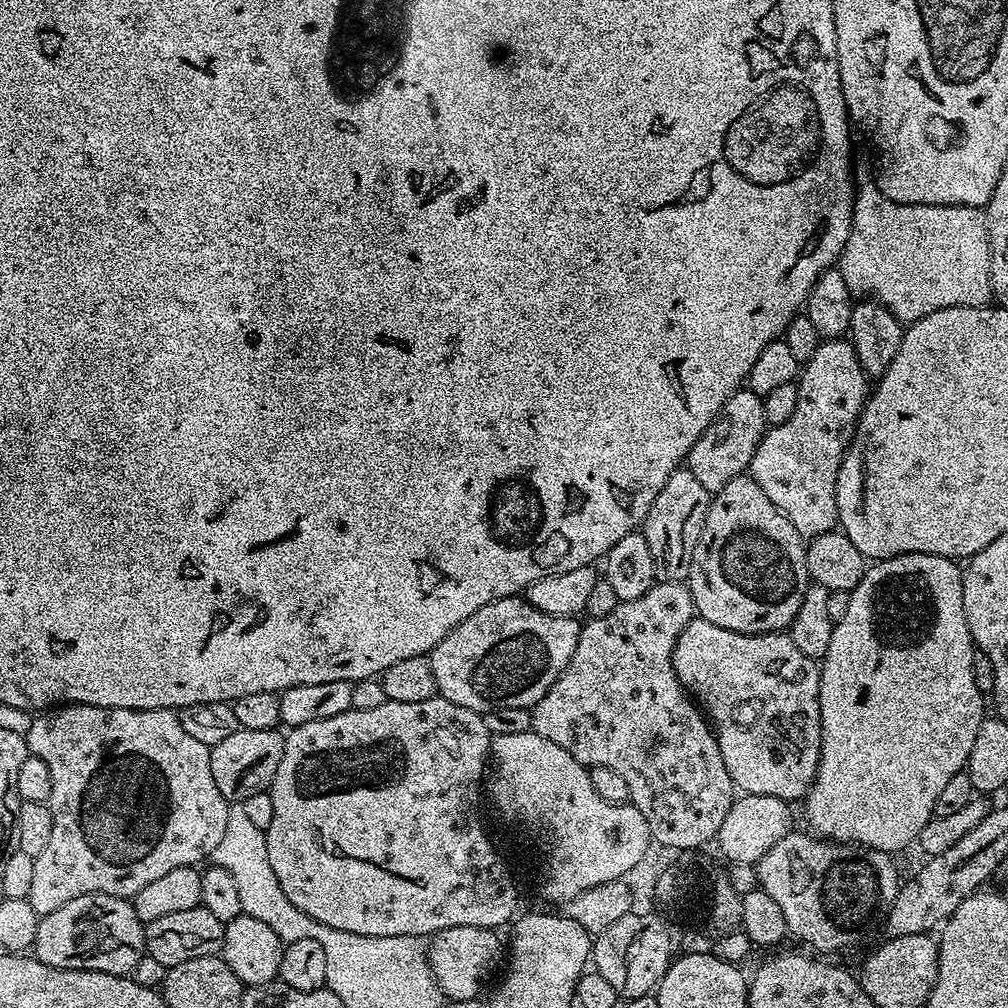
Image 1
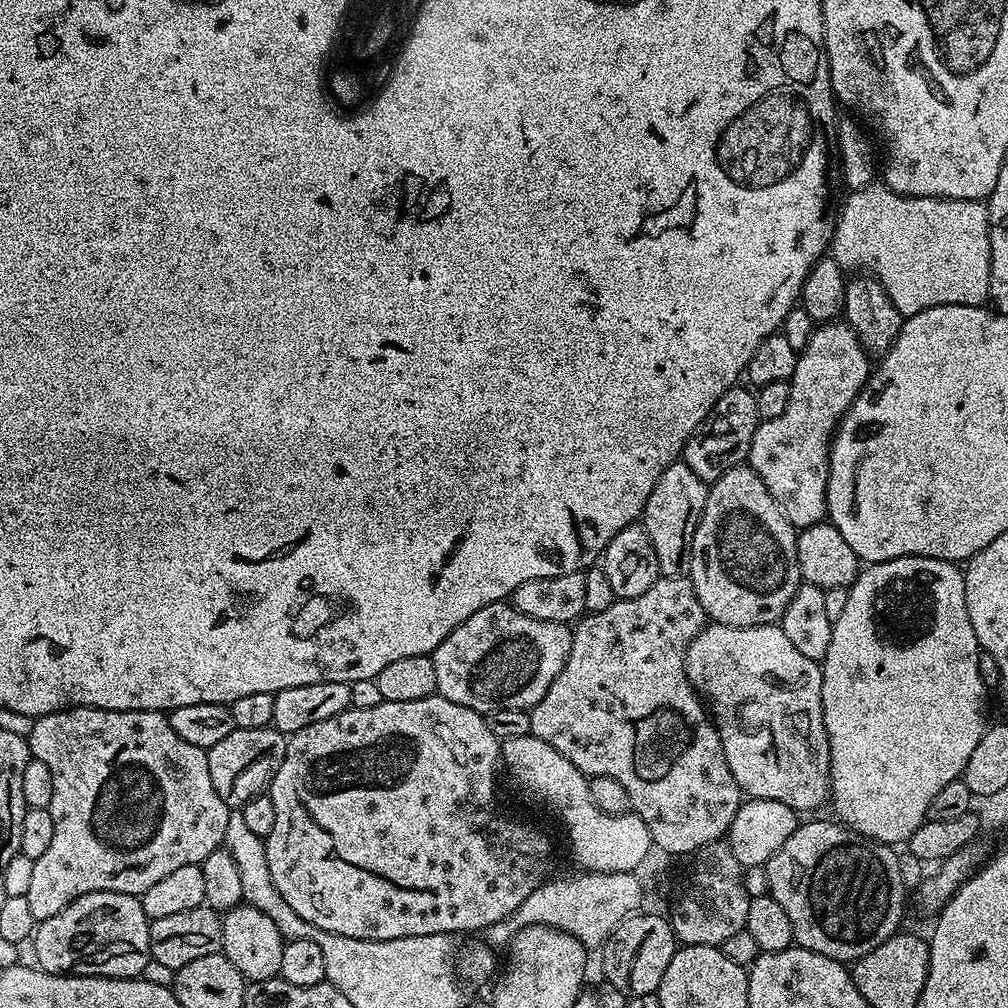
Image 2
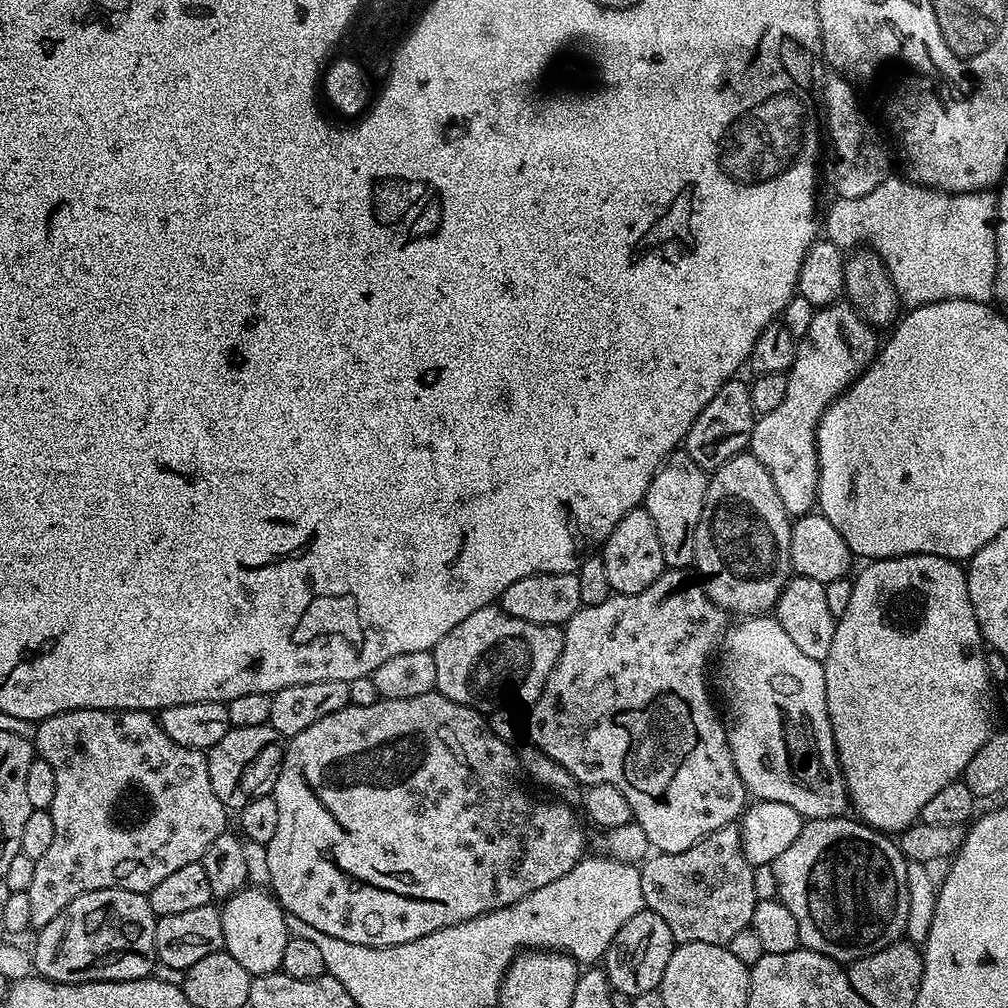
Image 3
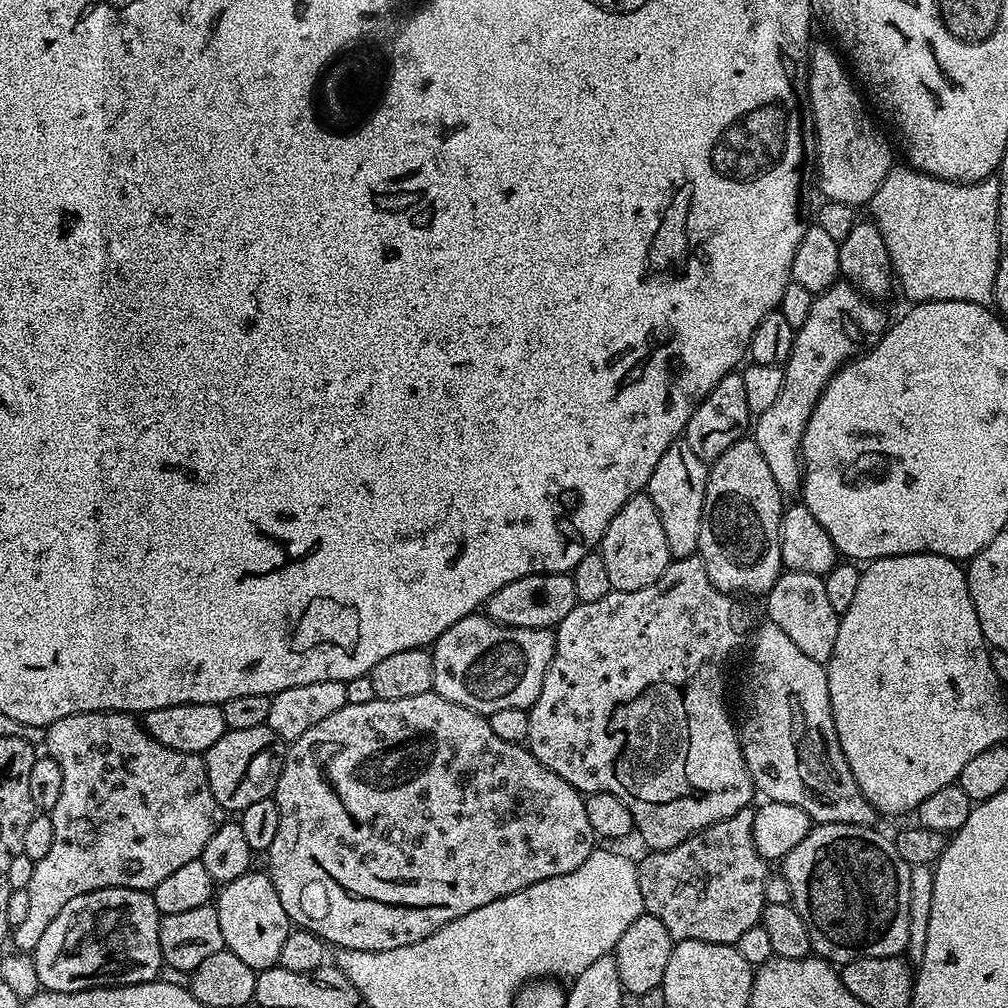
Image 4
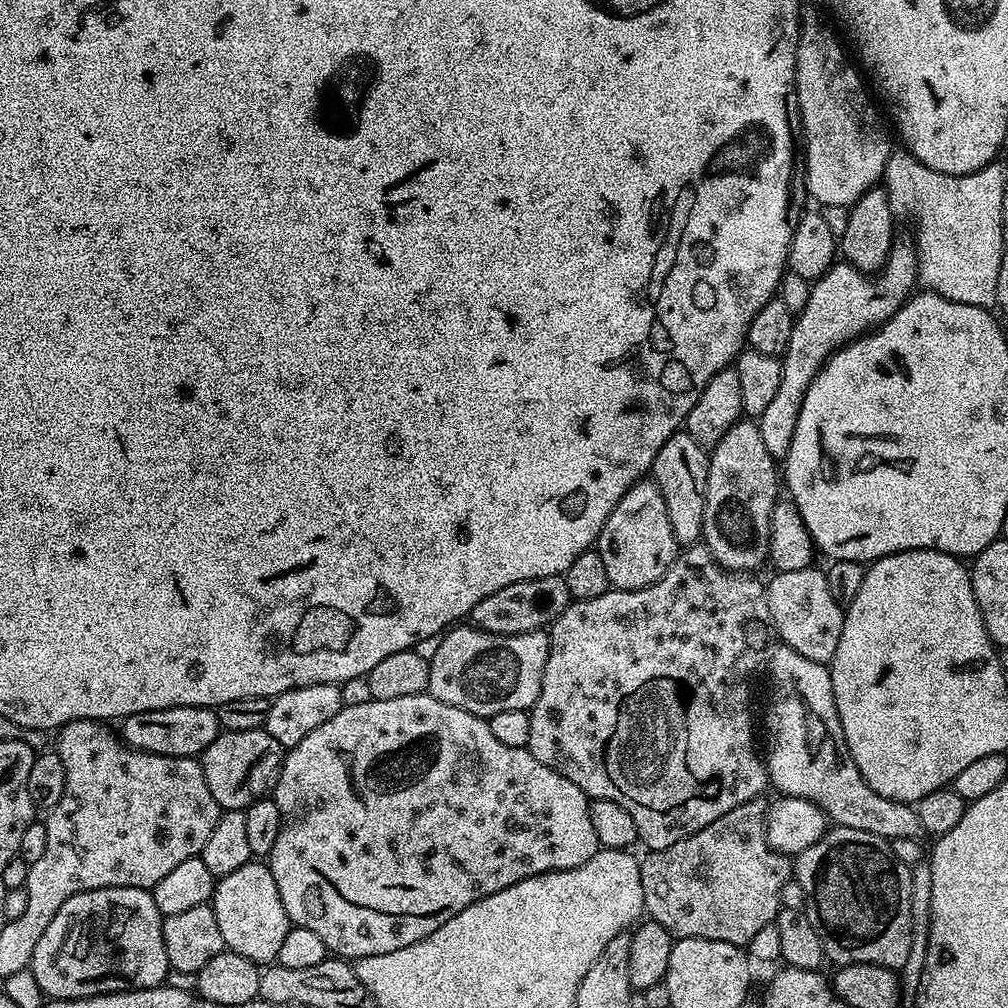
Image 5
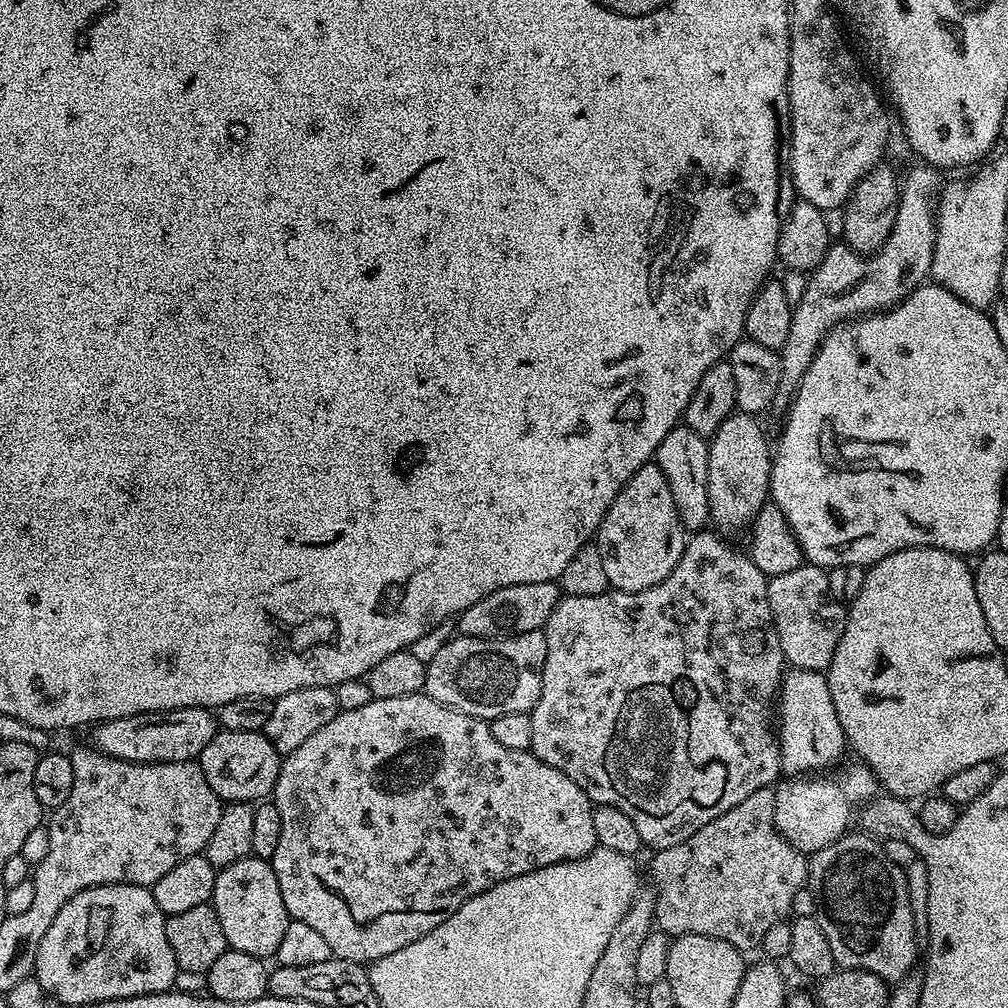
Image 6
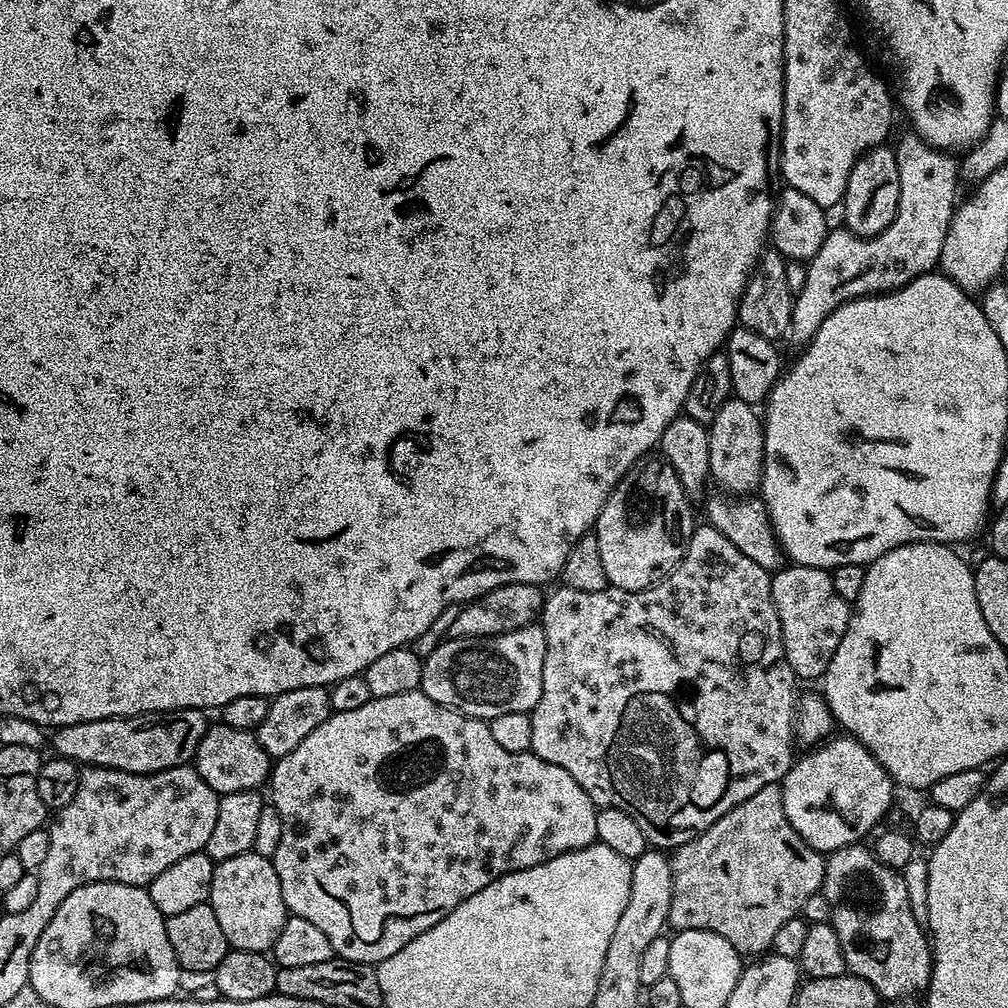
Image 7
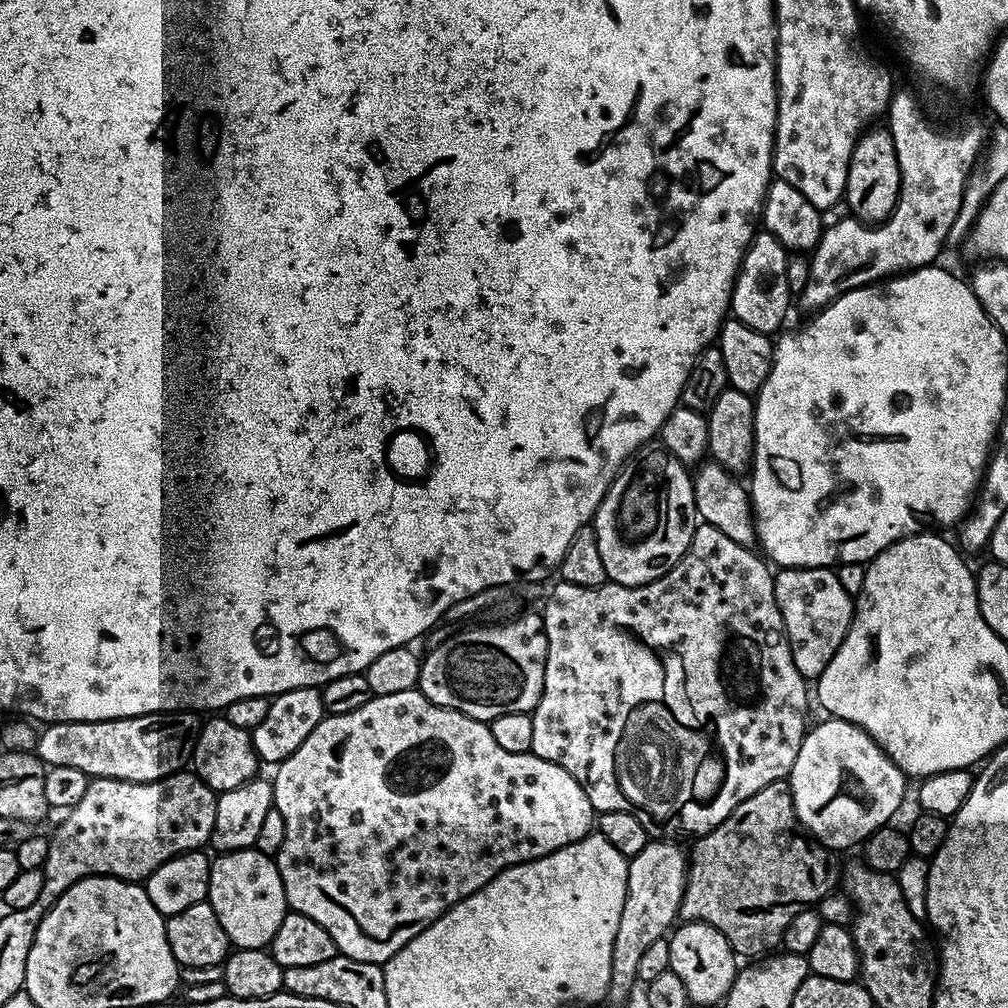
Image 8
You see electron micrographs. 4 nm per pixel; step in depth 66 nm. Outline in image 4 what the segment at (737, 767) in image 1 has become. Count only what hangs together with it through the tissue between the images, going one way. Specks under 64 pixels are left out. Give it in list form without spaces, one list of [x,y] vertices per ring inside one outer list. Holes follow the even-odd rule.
[[[764,622],[764,625],[755,629],[754,635],[750,640],[750,648],[752,644],[752,661],[748,664],[748,705],[744,708],[744,721],[741,719],[738,724],[740,733],[740,745],[742,746],[742,754],[746,758],[746,766],[752,775],[752,783],[755,791],[764,795],[764,798],[773,800],[774,802],[786,802],[790,806],[798,806],[798,810],[806,810],[806,814],[816,824],[857,824],[858,826],[872,826],[877,822],[878,813],[876,807],[862,794],[862,790],[858,790],[858,782],[854,782],[854,774],[850,770],[850,766],[846,762],[846,754],[842,754],[842,746],[838,742],[838,730],[834,726],[834,714],[830,706],[830,690],[828,689],[828,669],[823,664],[814,662],[814,658],[809,658],[806,654],[802,654],[802,650],[798,650],[798,646],[794,646],[794,642],[790,637],[778,630],[778,626],[774,626],[770,622]]]

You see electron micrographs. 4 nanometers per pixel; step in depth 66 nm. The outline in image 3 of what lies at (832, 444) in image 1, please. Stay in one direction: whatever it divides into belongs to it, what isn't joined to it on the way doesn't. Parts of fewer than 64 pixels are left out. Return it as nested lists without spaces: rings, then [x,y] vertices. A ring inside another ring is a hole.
[[[837,302],[828,304],[824,308],[817,308],[814,319],[810,321],[810,327],[806,329],[806,334],[799,337],[796,353],[794,354],[794,362],[788,369],[788,381],[786,382],[786,395],[782,397],[782,402],[776,409],[770,410],[770,414],[756,417],[756,425],[752,431],[752,442],[750,451],[754,458],[758,458],[758,462],[762,462],[762,466],[766,466],[766,470],[770,474],[770,478],[774,481],[774,487],[778,490],[778,498],[782,498],[782,506],[788,511],[789,517],[795,518],[804,516],[808,512],[813,511],[817,507],[816,495],[818,494],[818,454],[816,453],[816,427],[820,424],[820,419],[824,411],[832,405],[833,400],[837,400],[840,395],[856,381],[868,367],[872,365],[872,360],[878,351],[878,340],[876,344],[877,329],[868,324],[858,313],[855,308],[847,302]]]

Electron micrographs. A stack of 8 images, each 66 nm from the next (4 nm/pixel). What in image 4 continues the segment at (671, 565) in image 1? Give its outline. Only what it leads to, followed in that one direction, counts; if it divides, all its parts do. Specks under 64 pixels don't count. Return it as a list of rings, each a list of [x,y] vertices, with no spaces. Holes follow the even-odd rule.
[[[673,442],[656,458],[650,474],[646,495],[658,506],[658,518],[662,518],[662,530],[666,534],[666,546],[673,558],[681,560],[698,552],[698,534],[702,530],[702,510],[706,498],[706,482],[709,465],[690,446]]]

